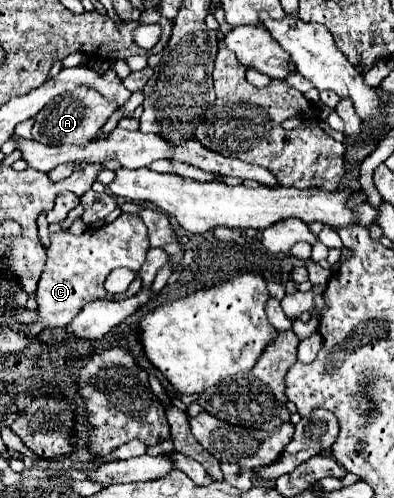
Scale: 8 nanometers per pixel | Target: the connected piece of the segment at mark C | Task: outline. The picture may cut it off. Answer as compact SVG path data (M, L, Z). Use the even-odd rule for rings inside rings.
M121 214L115 222L101 226L101 228L85 230L79 236L73 236L67 230L51 234L51 246L47 248L47 262L39 278L39 286L35 290L39 320L35 320L33 324L23 324L19 332L29 338L35 338L43 330L65 328L87 302L123 300L123 298L137 294L141 288L141 278L135 278L129 284L127 292L123 294L109 294L103 288L103 282L109 276L109 272L119 266L139 272L147 250L149 250L147 228L137 214Z

